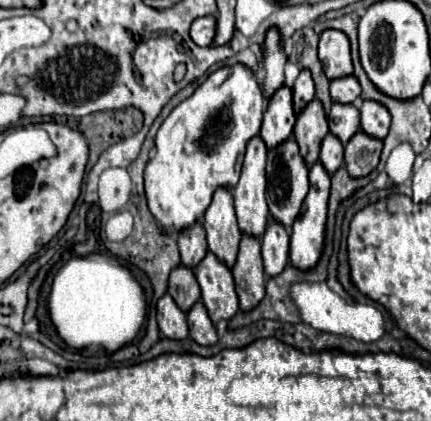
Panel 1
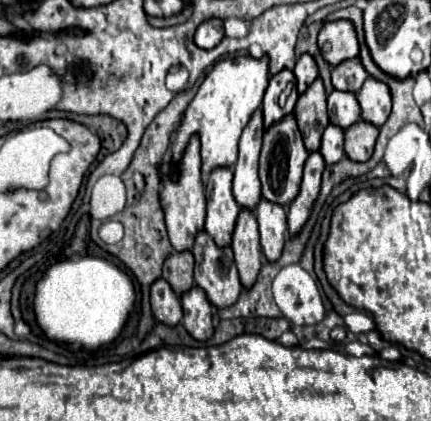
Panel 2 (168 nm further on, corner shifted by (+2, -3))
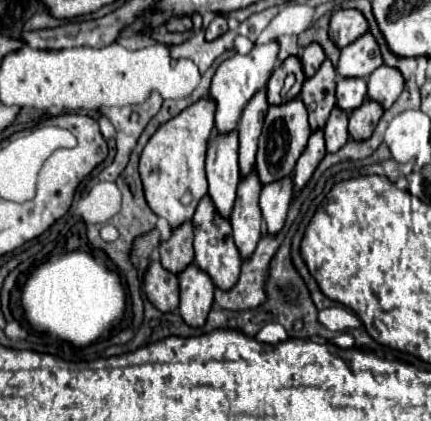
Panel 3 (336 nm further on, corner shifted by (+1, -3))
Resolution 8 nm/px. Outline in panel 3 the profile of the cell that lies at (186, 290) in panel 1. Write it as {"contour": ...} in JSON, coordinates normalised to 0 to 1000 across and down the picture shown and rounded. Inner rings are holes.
{"contour":[[[441,525],[413,534],[390,572],[376,572],[371,587],[371,625],[399,644],[418,648],[450,620],[450,591],[445,591],[445,539]]]}

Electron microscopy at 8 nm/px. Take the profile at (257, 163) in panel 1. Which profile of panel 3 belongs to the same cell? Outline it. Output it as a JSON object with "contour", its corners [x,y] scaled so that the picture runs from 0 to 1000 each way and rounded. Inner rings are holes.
{"contour":[[[603,211],[566,254],[561,278],[552,287],[552,316],[557,316],[557,411],[575,416],[580,401],[589,397],[594,378],[594,349],[599,349],[599,325],[608,311],[613,273],[622,264],[622,235],[617,235],[617,211]]]}

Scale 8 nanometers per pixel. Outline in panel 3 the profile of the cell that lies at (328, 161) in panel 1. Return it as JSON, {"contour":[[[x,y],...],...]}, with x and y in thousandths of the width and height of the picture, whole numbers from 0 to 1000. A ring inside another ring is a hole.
{"contour":[[[775,254],[761,287],[756,287],[756,302],[752,302],[752,325],[756,325],[756,354],[766,363],[784,359],[807,330],[807,268],[794,264],[789,254]]]}

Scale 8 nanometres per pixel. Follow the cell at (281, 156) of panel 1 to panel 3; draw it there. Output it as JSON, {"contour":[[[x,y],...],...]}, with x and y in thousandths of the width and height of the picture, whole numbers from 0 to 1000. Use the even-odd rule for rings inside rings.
{"contour":[[[682,230],[664,245],[650,249],[626,249],[617,283],[613,283],[613,302],[608,302],[608,321],[603,321],[603,340],[599,340],[599,368],[594,368],[594,401],[603,416],[608,435],[631,435],[645,430],[654,420],[664,420],[668,411],[682,406],[691,373],[701,368],[710,335],[719,325],[719,297],[710,283],[710,254],[701,245],[701,235]]]}

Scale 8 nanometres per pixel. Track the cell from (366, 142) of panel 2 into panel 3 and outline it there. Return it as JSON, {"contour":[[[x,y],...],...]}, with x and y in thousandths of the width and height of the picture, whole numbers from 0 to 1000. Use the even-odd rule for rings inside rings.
{"contour":[[[849,235],[831,259],[821,259],[812,268],[812,325],[826,330],[826,335],[840,335],[840,330],[854,330],[877,292],[877,283],[886,278],[891,259],[882,245],[868,245],[863,235]]]}

